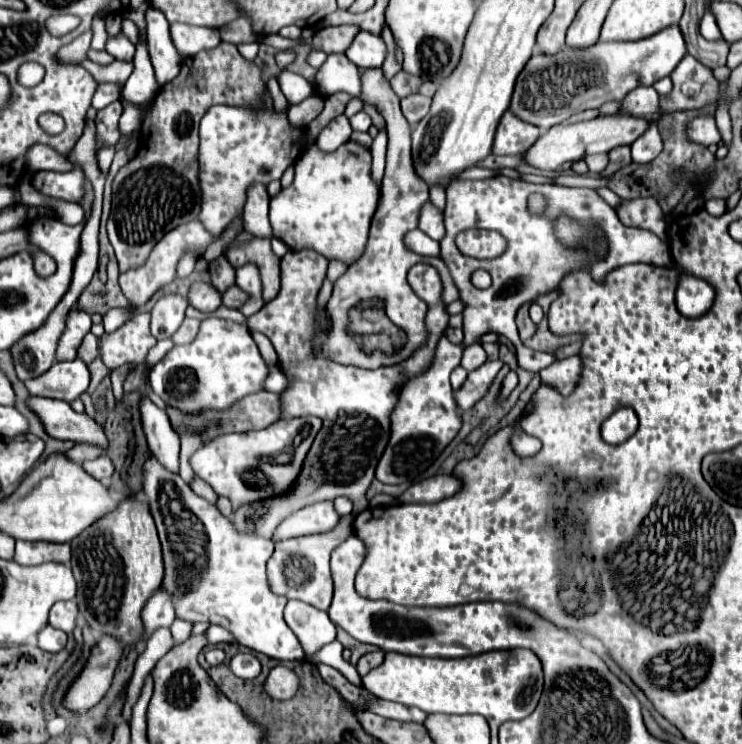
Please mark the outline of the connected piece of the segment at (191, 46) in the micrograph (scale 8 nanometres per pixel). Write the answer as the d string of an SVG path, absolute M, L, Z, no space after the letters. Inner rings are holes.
M183 24L183 36L173 38L175 48L183 56L193 56L201 50L211 50L219 46L219 30L215 28L197 28L197 26L187 26Z

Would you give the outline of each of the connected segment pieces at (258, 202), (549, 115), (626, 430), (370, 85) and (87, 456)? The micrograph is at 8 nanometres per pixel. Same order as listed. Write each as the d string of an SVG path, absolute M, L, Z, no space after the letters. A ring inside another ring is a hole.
M253 184L247 190L247 202L243 210L243 230L251 232L253 236L271 238L271 226L267 218L269 210L269 194L265 184Z
M673 24L637 42L597 42L595 48L583 52L571 52L571 48L565 48L559 56L533 56L519 74L509 110L519 116L519 120L549 130L577 112L599 108L605 102L623 100L633 88L651 86L669 76L685 54L683 32L679 24Z
M617 408L601 424L601 436L607 444L621 444L635 430L637 430L637 414L633 408Z
M369 68L363 72L361 80L363 80L361 100L367 104L373 104L387 122L387 132L389 132L387 166L385 166L385 176L383 176L383 184L381 184L381 200L379 200L377 212L371 222L371 232L369 232L369 242L367 242L365 254L351 268L347 268L347 272L333 286L333 296L327 304L327 314L331 318L331 330L327 332L323 346L325 346L327 358L337 364L351 364L357 368L375 370L381 366L393 366L393 364L407 360L419 346L423 346L427 342L427 336L429 336L427 326L425 326L427 304L415 296L415 292L411 290L411 286L407 282L407 272L413 264L425 262L439 270L439 276L445 284L443 286L443 301L458 300L459 291L441 258L427 258L427 256L415 254L403 242L405 234L419 226L421 208L429 200L429 188L427 188L427 184L423 184L423 180L419 180L419 176L415 176L415 170L411 168L411 126L407 124L407 120L399 108L399 98L391 90L389 82L383 78L383 72L379 68ZM375 296L385 300L385 310L387 310L389 320L407 332L407 344L403 346L401 352L397 352L393 356L381 354L381 352L363 354L357 348L357 344L347 336L347 330L345 330L349 308L353 308L361 300L369 300Z
M75 444L75 446L73 446L71 450L67 450L65 454L67 454L67 458L69 458L71 462L75 462L75 464L83 464L85 460L95 460L95 458L101 456L99 448L91 448L91 446L87 446L87 444Z

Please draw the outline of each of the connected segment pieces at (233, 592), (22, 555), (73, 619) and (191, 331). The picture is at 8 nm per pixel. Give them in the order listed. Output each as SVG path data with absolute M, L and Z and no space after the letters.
M155 458L151 460L151 464L147 464L147 472L143 472L143 490L149 498L147 502L155 518L159 540L163 546L163 562L165 562L163 588L167 588L167 592L175 592L175 604L179 604L177 618L191 622L219 624L227 628L239 640L239 644L253 648L261 654L267 654L269 658L281 662L303 660L305 658L303 648L283 620L283 608L287 604L287 598L273 594L267 580L265 564L273 554L273 542L257 534L239 532L235 524L217 510L217 506L211 506L207 500L199 498L181 480L181 476L167 472L163 466L159 466Z
M17 540L13 560L21 566L37 566L37 564L43 564L43 562L69 564L71 546L69 544L53 544L53 542Z
M67 600L67 602L59 602L53 604L51 612L49 612L49 624L57 630L63 630L67 634L71 634L77 626L77 604L75 600Z
M185 318L183 320L183 324L181 324L181 328L173 334L173 342L175 344L189 344L189 342L193 342L195 340L195 336L197 336L197 332L199 332L199 320L195 320L195 318Z

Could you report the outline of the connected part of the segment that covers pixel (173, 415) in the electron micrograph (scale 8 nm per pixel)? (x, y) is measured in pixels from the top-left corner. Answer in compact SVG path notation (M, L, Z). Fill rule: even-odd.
M257 392L255 396L247 396L247 400L239 400L239 404L235 404L235 408L231 408L231 412L221 412L221 414L219 412L207 412L207 416L197 416L195 420L191 420L191 416L179 416L179 412L175 412L173 408L167 408L167 412L169 412L173 428L177 428L179 424L187 424L193 430L201 432L203 442L207 442L207 440L221 436L221 434L227 434L227 432L247 432L247 430L267 428L269 424L273 424L281 418L283 408L281 408L281 394Z

